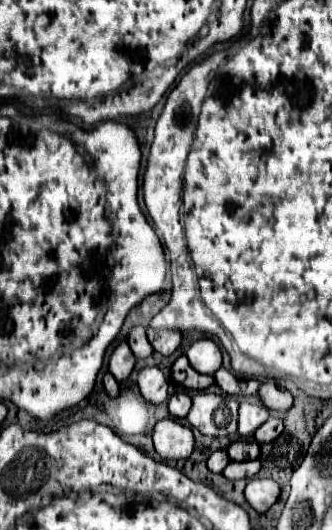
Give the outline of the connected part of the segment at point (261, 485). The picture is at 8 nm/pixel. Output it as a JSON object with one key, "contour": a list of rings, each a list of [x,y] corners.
{"contour":[[[250,479],[246,485],[246,501],[258,513],[266,513],[280,497],[280,485],[274,479]]]}

